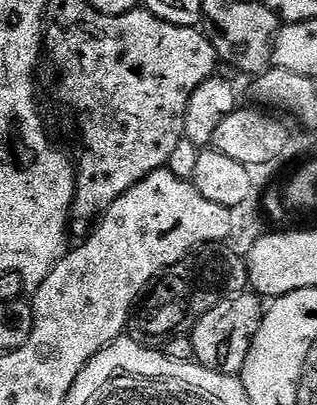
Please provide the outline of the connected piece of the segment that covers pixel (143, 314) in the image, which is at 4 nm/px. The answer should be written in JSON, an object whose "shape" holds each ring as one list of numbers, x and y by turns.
{"shape":[[204,244,198,250,184,254,182,260,162,270,153,281,139,294,133,307,133,316,127,319,126,337,137,340,137,344,148,348,161,348,173,336,190,335,192,328,217,304,234,294,244,293,248,289,247,260,242,253,230,250,227,244]]}

